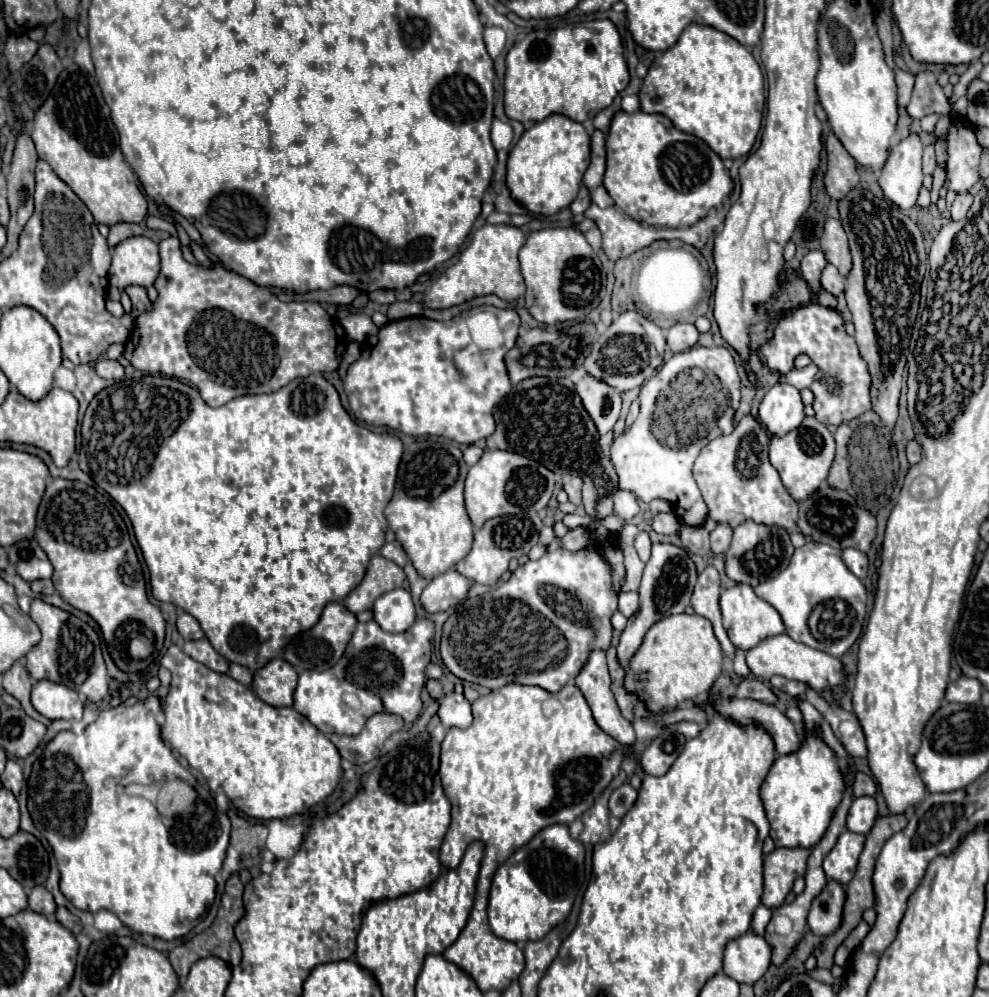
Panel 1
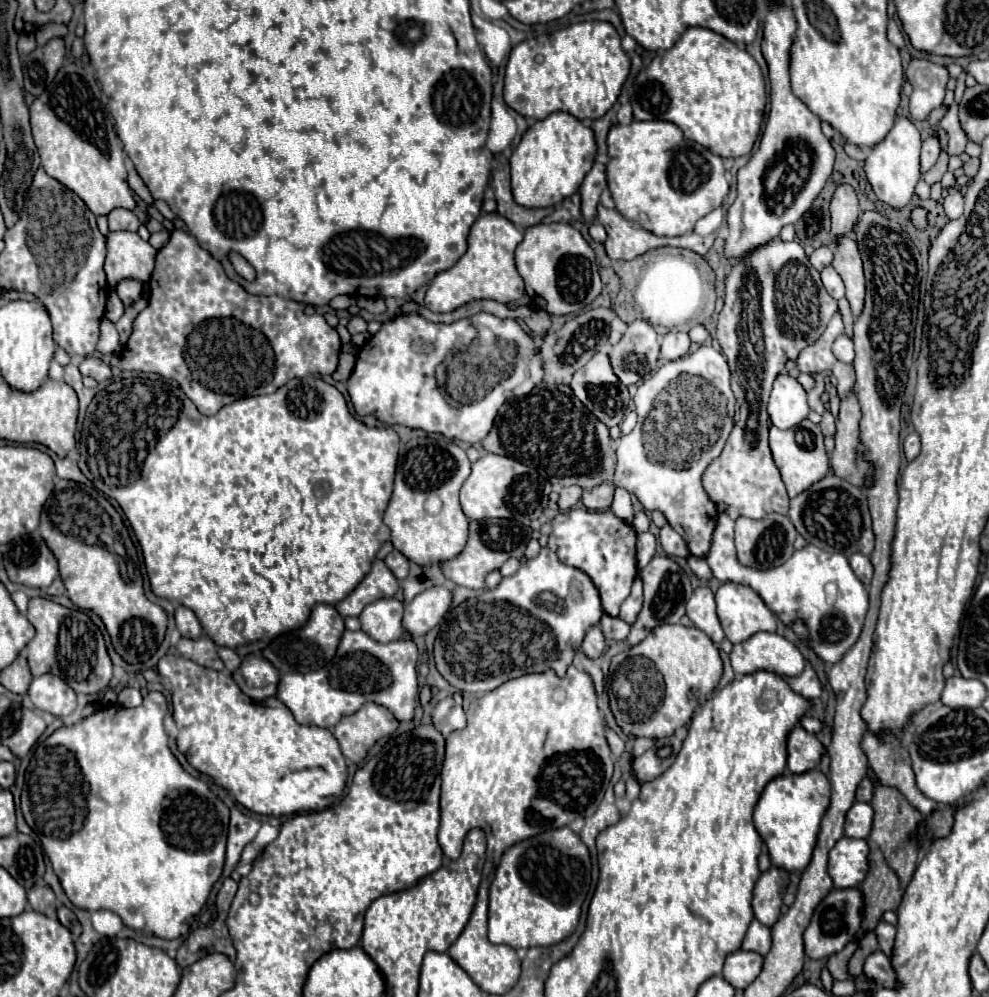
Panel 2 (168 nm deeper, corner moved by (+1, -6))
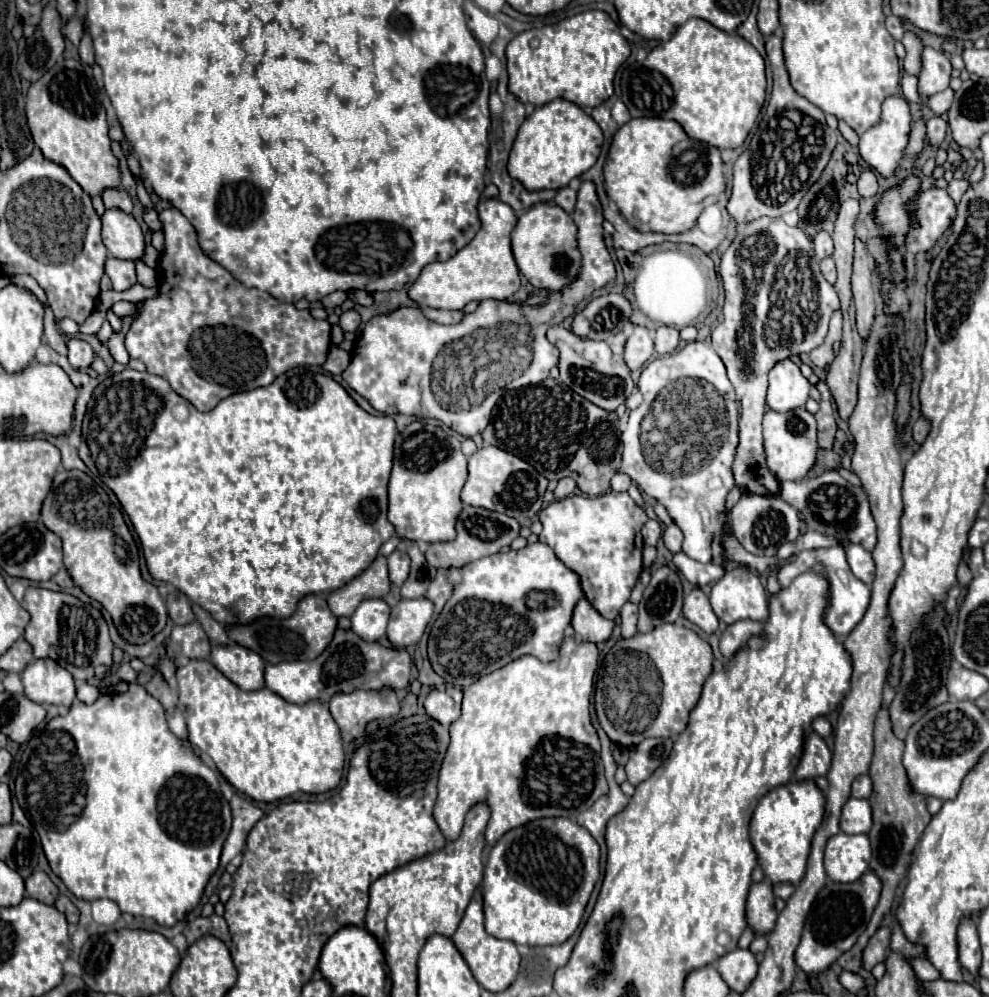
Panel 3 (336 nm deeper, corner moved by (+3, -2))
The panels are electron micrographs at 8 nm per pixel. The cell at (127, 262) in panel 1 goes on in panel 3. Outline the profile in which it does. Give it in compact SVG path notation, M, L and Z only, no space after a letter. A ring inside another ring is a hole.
M105 210L101 216L103 222L103 244L109 250L109 256L119 260L143 260L145 256L145 238L141 226L131 214L121 210Z

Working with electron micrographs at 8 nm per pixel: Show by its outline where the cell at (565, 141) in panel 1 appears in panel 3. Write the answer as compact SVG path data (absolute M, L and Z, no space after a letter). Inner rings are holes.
M557 98L541 108L535 108L535 112L521 124L509 154L507 170L509 176L519 180L529 192L559 190L597 162L601 144L603 134L597 122L579 106L573 106L573 102Z

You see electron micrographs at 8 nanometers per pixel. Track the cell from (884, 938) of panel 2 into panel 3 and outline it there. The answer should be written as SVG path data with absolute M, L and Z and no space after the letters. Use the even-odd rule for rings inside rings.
M913 956L913 958L907 958L907 962L911 964L911 968L919 980L937 980L939 978L939 972L931 966L931 962L927 958Z

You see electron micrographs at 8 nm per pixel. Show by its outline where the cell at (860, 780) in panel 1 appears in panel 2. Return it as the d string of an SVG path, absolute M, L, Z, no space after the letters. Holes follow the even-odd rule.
M863 778L859 788L857 788L857 800L859 802L871 802L871 798L873 798L873 784L869 778Z

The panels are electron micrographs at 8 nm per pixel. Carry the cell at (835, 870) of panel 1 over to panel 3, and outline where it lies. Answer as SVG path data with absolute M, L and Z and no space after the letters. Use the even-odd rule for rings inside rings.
M839 832L833 838L829 838L829 842L827 842L827 848L825 848L825 872L835 882L855 882L867 870L869 860L871 860L871 846L869 846L867 834L851 836L851 834Z

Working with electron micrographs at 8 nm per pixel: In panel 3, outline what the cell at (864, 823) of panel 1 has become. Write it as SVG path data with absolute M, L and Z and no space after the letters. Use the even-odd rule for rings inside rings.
M847 800L841 814L841 830L845 834L867 834L871 830L871 806L867 800Z

